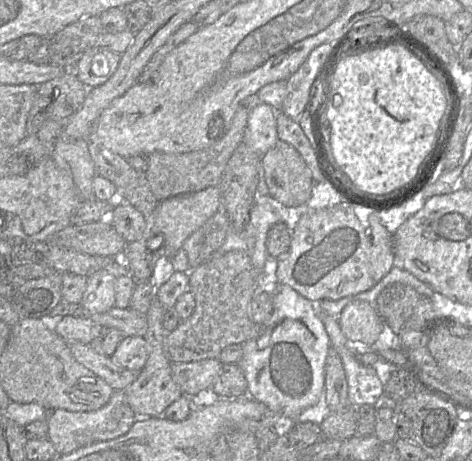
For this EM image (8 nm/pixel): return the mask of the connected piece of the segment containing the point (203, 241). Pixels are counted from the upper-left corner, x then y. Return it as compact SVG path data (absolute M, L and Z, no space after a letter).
M265 171L259 175L259 183L256 189L254 205L250 211L250 220L243 230L235 230L222 206L212 217L193 232L184 242L190 269L197 268L212 257L220 256L233 250L245 252L251 259L253 266L262 271L268 265L268 250L266 248L267 235L270 228L278 223L285 222L290 231L294 229L293 207L287 207L274 199L268 189Z

